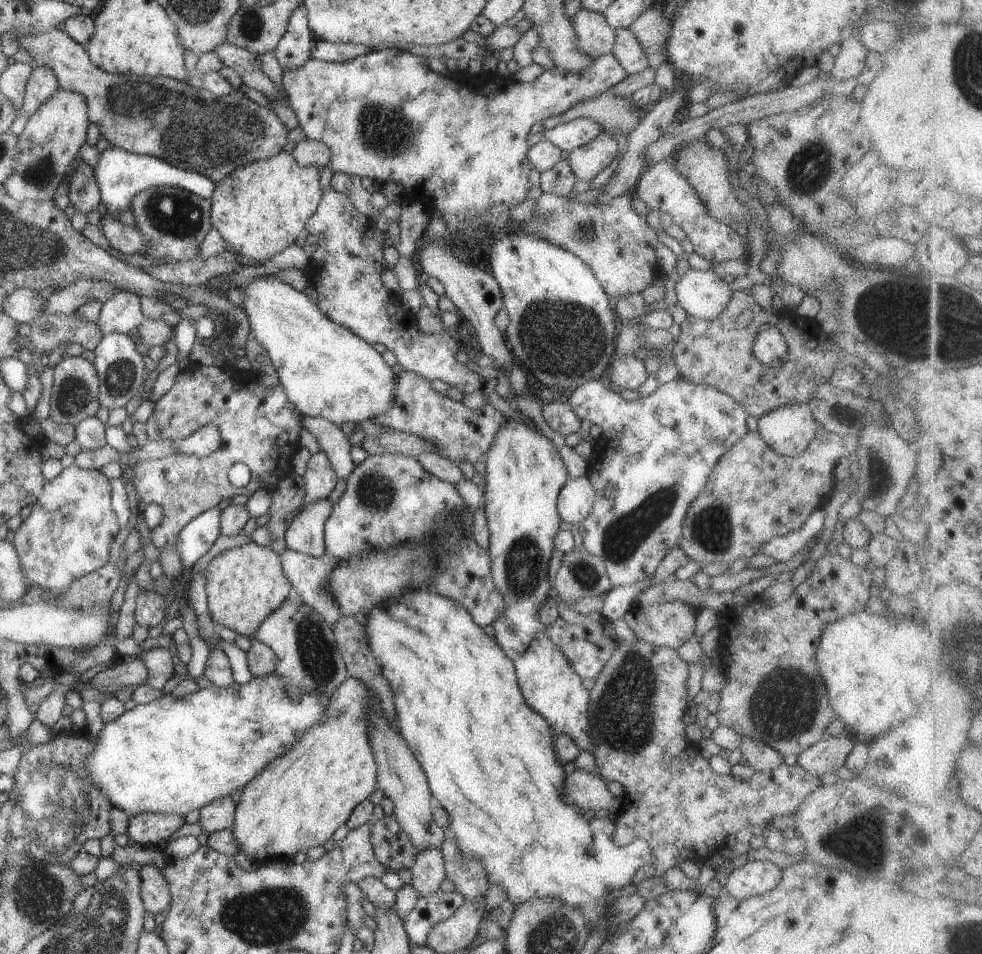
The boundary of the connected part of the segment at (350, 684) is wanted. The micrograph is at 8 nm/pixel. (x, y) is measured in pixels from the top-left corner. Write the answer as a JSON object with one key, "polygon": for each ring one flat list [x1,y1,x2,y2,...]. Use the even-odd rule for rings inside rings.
{"polygon":[[348,677,326,699,328,706,322,720,300,734,298,742,286,754,272,760,242,789,231,826,240,852,260,864,272,857,292,859,299,851,322,846,345,824,354,808,377,789,378,764,368,738,368,722,372,714,368,708,372,704,372,696,368,690,362,679]]}

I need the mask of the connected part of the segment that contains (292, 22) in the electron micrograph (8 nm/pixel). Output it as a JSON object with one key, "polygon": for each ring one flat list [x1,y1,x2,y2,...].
{"polygon":[[300,4,294,14,290,16,288,30,278,41,274,54,283,70,296,70,300,68,312,54,312,46,316,42,309,24,308,10]]}

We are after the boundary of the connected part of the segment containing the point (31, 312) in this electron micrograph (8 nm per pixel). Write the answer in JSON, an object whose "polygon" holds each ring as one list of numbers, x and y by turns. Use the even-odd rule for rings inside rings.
{"polygon":[[22,287,6,295,2,302,4,314,14,318,18,323,31,323,32,320,42,315,42,308,46,299,39,296,38,290]]}

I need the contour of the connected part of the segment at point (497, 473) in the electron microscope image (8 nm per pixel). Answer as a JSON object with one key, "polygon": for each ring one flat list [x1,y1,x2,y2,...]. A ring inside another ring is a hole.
{"polygon":[[526,416,516,419,507,418,500,426,490,450,486,452,485,463,485,512,490,532,490,562,492,562,492,578,496,584,496,590,502,594,506,602,506,610,502,616,493,622,496,631,495,640,498,646,506,652,506,656,512,660,520,692,528,706,545,718,557,734,572,736,581,751,594,754,594,744,590,740,590,722,588,722,588,700,590,691,582,686,583,678,580,678,574,668,568,664,564,652,546,634,546,624,538,617,538,610,546,598,552,595,552,582,550,578,549,562,555,549,554,536,560,531,562,519,558,512,557,500,562,487,568,482,568,470,560,458,558,448,540,430,530,427]]}

